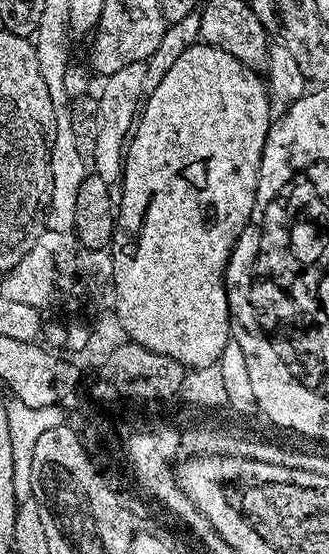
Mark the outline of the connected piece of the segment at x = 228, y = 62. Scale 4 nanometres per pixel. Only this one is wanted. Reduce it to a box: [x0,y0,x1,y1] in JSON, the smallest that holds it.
[112,44,272,368]

